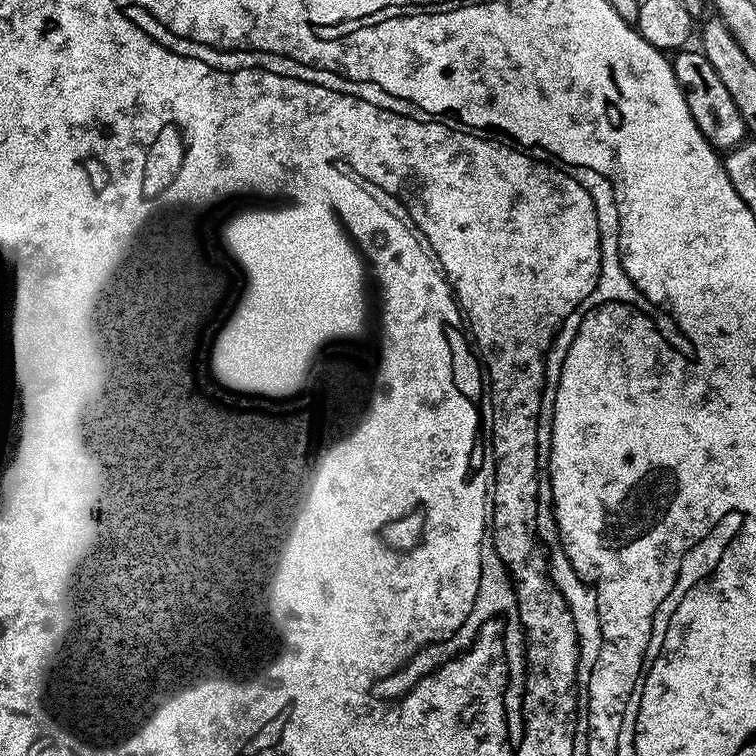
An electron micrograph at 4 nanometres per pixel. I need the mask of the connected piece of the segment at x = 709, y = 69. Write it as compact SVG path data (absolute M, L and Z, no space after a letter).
M677 51L671 57L672 69L674 78L678 78L678 86L682 86L686 106L690 106L690 114L694 114L694 122L698 122L698 130L702 130L702 134L717 150L737 148L739 144L745 143L746 129L738 106L734 106L734 98L730 98L730 90L726 90L722 78L718 78L714 66L710 66L703 52L688 51Z

